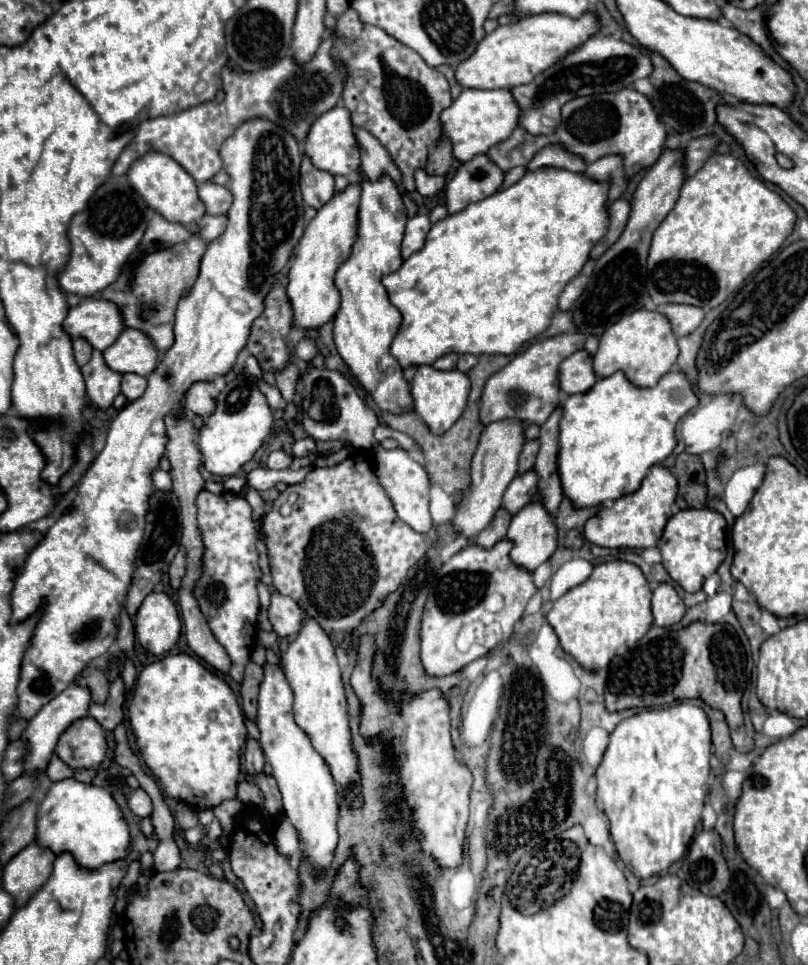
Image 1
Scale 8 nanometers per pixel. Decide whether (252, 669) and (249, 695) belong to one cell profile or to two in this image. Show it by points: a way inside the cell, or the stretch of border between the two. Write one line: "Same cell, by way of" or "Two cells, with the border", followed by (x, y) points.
Same cell, by way of (249, 682)

